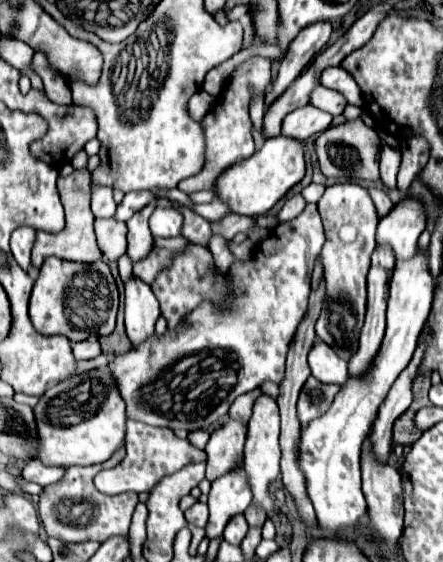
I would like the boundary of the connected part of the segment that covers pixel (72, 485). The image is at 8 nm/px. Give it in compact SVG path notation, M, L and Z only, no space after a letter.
M119 449L111 459L87 465L87 467L69 467L65 475L41 491L39 499L39 519L49 537L55 537L63 543L83 543L83 541L107 541L109 537L121 535L127 537L131 515L135 505L139 503L137 493L119 493L119 495L103 495L95 489L93 477L101 469L109 469L123 459L125 449Z

